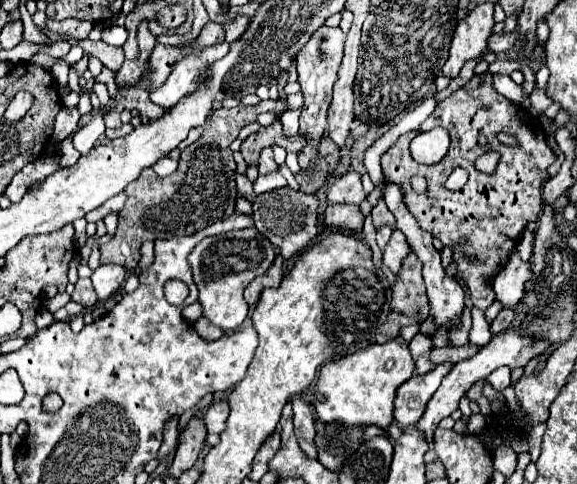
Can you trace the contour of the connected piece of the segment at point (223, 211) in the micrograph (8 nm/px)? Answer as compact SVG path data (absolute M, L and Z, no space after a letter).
M266 100L258 106L236 106L236 108L220 108L216 110L204 134L182 150L182 158L178 162L178 170L172 176L160 178L152 168L142 172L134 184L128 184L124 192L128 200L124 208L118 212L118 228L110 242L100 246L100 262L102 264L122 264L128 272L134 272L140 260L140 246L144 240L160 240L174 236L194 234L196 230L206 228L230 214L234 214L234 160L230 144L238 136L238 130L256 120L260 112L282 114L286 110L286 102Z

